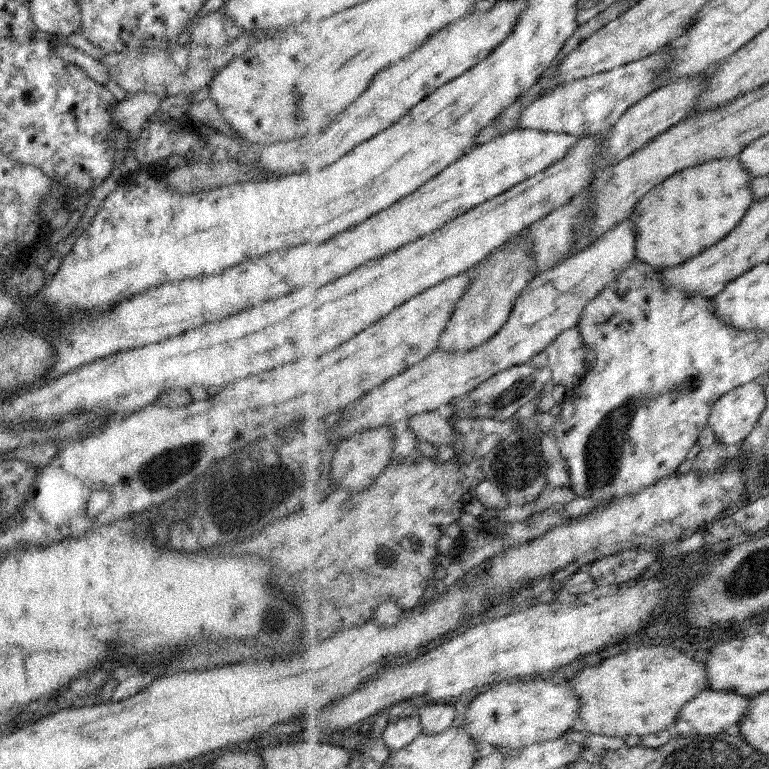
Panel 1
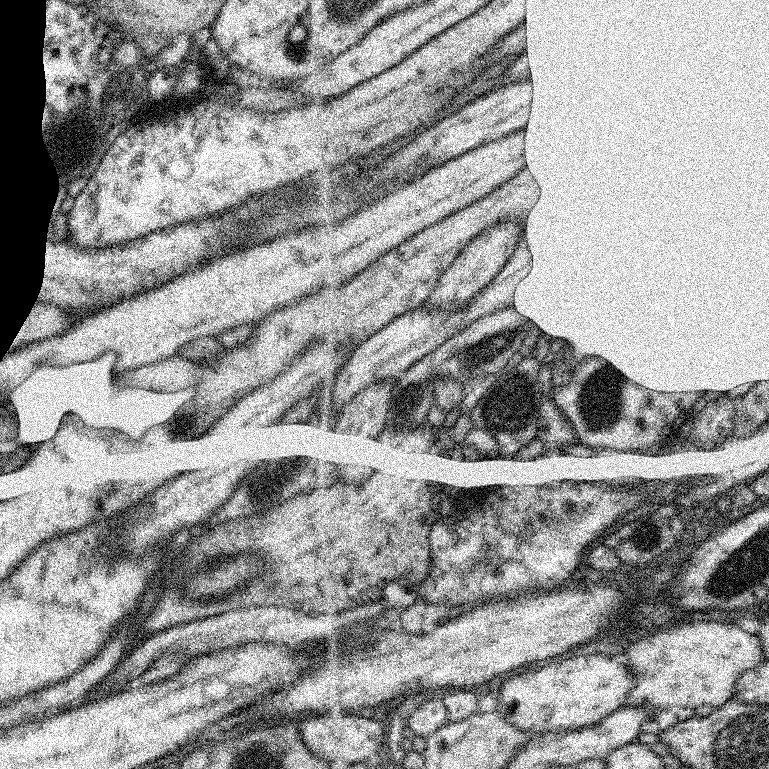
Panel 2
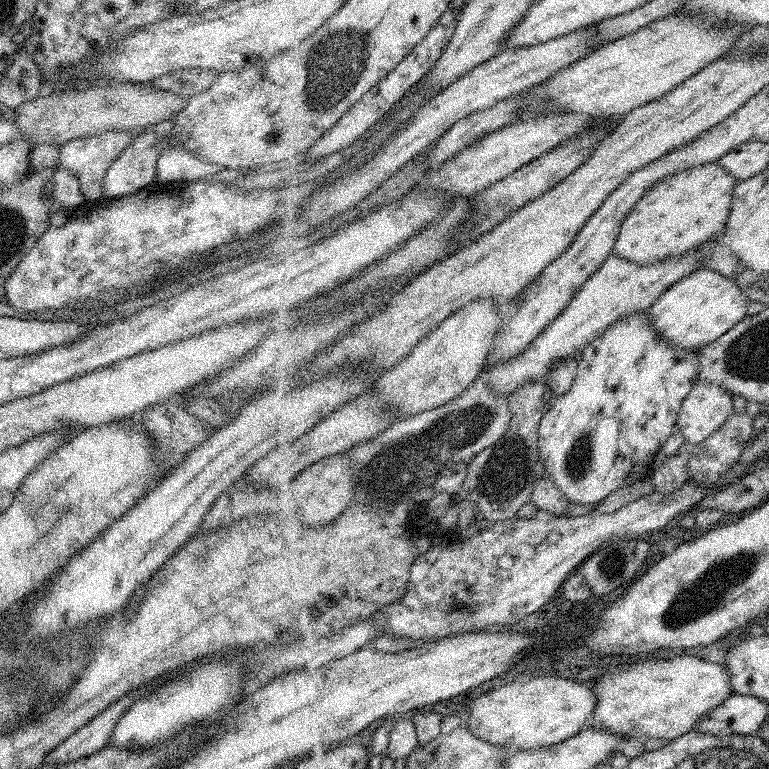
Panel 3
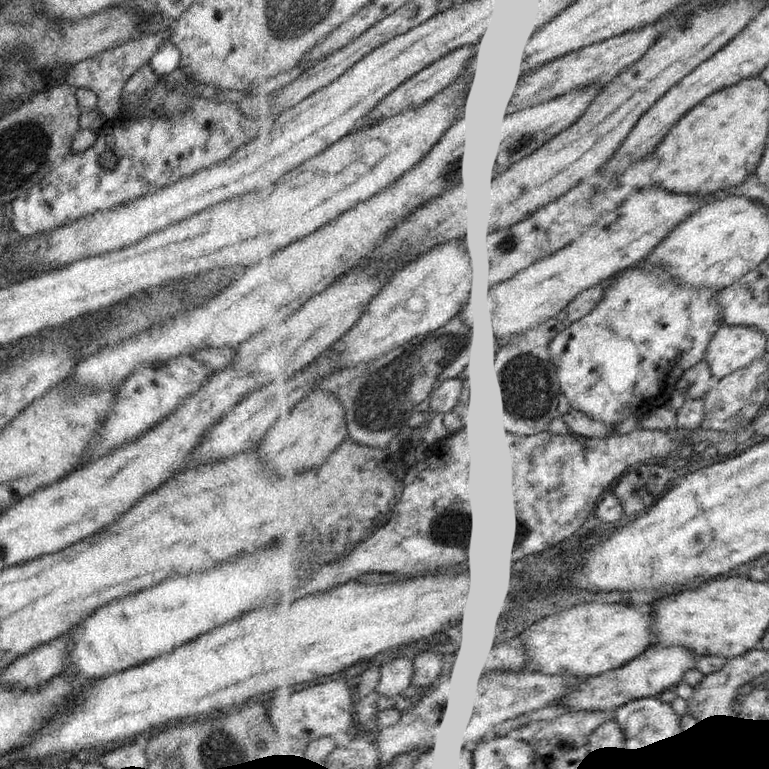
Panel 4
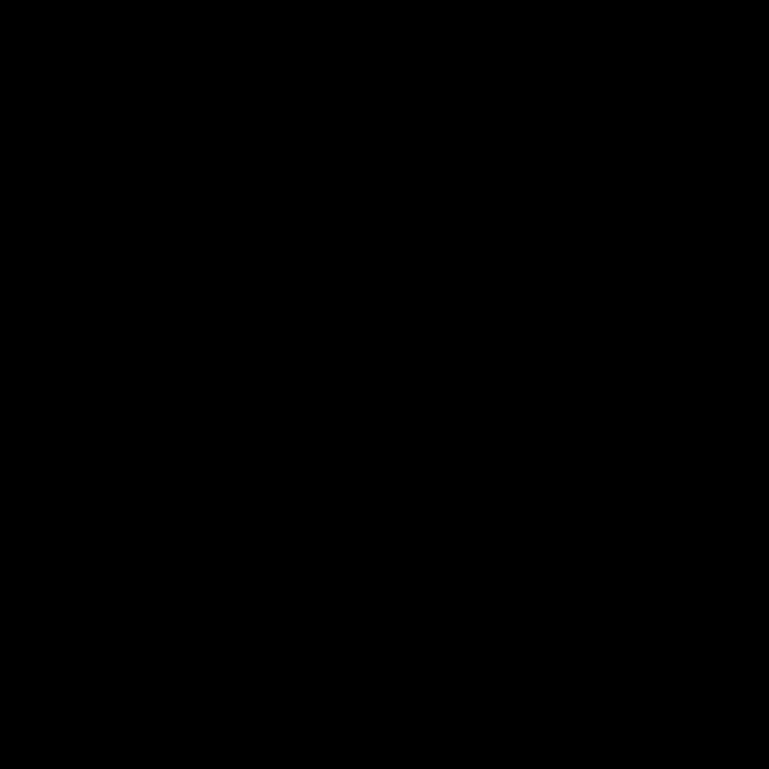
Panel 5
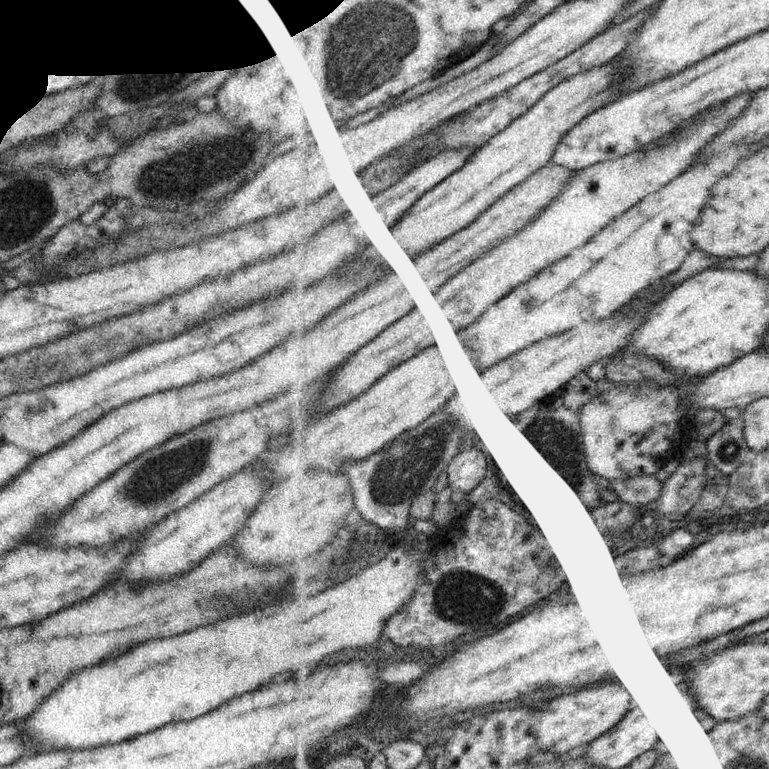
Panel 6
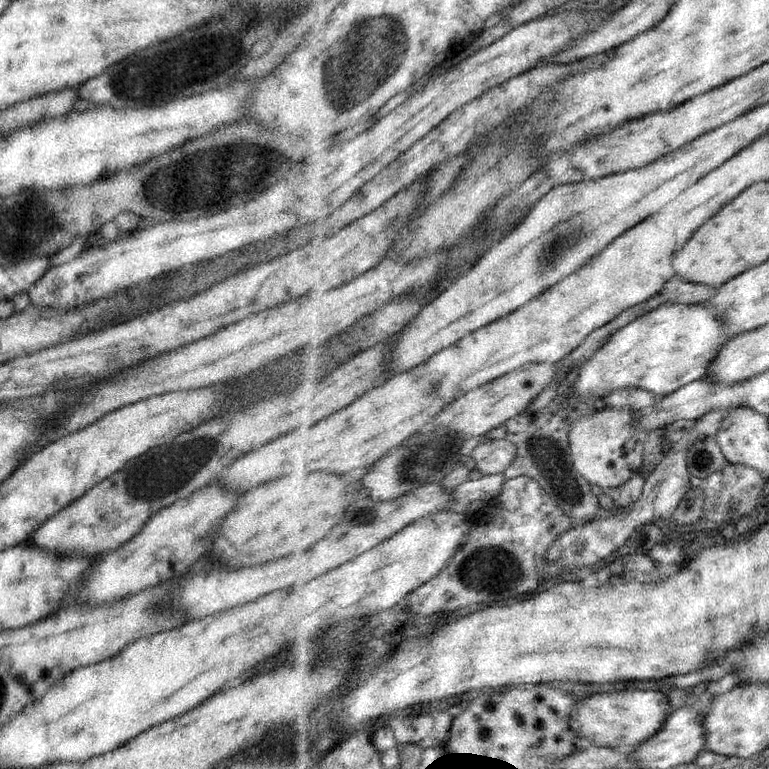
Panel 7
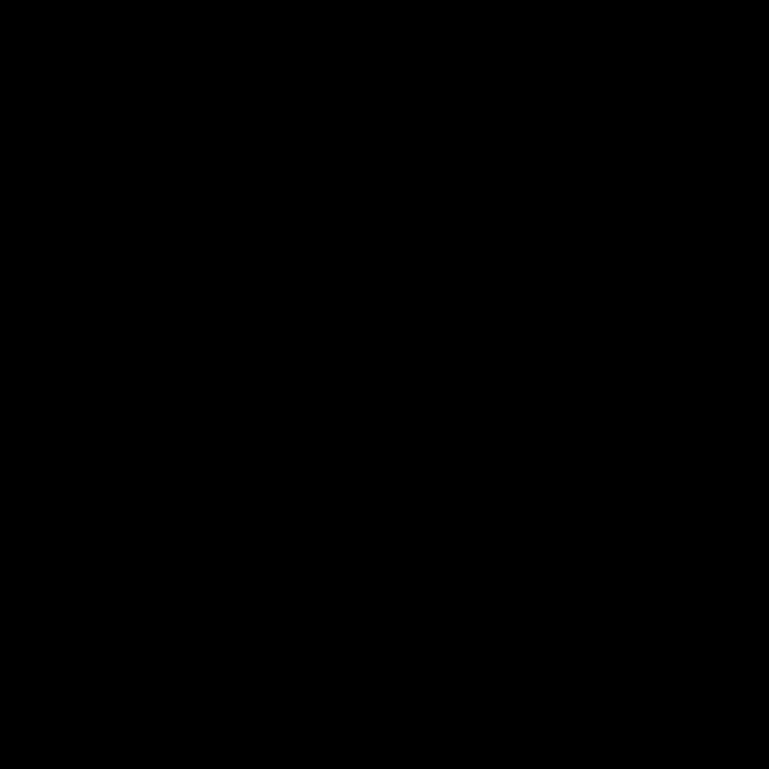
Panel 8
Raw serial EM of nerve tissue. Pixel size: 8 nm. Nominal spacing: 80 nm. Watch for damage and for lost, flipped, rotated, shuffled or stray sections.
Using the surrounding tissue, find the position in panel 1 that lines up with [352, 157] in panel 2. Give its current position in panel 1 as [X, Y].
[343, 223]

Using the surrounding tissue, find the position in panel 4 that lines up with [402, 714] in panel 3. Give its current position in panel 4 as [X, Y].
[393, 650]

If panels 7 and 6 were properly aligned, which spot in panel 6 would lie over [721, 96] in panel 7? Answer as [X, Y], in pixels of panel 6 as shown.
[719, 68]

